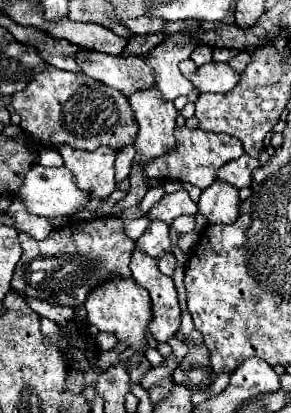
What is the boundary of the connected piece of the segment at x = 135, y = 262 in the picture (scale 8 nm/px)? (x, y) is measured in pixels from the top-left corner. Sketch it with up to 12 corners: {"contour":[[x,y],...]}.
{"contour":[[134,252],[132,278],[148,290],[150,332],[168,342],[180,328],[180,306],[170,276],[156,258]]}

